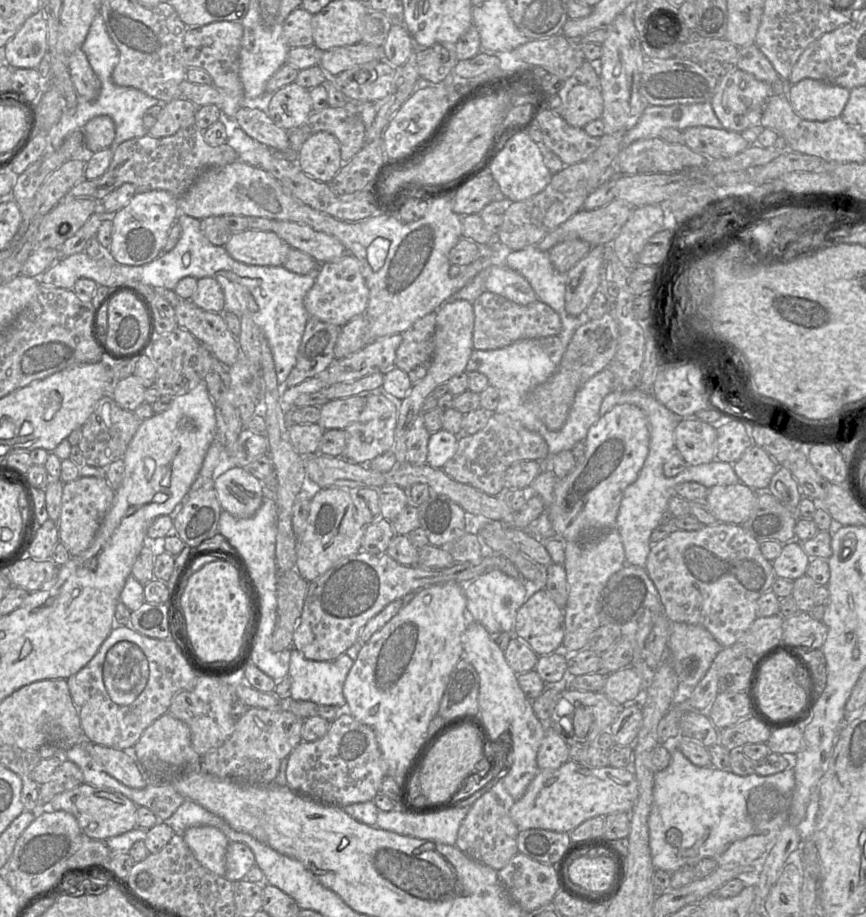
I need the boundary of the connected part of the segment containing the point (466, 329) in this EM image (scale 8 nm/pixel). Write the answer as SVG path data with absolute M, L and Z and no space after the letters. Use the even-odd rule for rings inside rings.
M451 299L437 309L434 354L431 365L425 377L419 382L413 384L406 397L402 399L398 411L397 424L394 434L394 444L391 449L396 457L397 463L406 462L407 435L416 417L421 413L421 407L425 399L437 386L447 383L447 381L453 376L458 375L466 370L466 365L474 350L474 319L473 305L467 300Z

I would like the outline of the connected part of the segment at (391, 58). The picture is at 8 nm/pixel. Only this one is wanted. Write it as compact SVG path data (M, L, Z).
M392 25L385 43L382 46L383 57L379 61L388 63L392 68L398 68L402 66L408 59L411 52L414 50L414 42L411 35L407 31L404 25Z

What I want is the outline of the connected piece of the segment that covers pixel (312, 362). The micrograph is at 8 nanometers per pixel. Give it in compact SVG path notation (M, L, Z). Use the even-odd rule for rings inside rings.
M309 318L298 349L296 364L285 380L286 387L327 370L335 360L334 347L341 327Z

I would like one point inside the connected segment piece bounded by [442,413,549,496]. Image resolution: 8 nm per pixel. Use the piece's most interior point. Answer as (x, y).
(481, 459)

